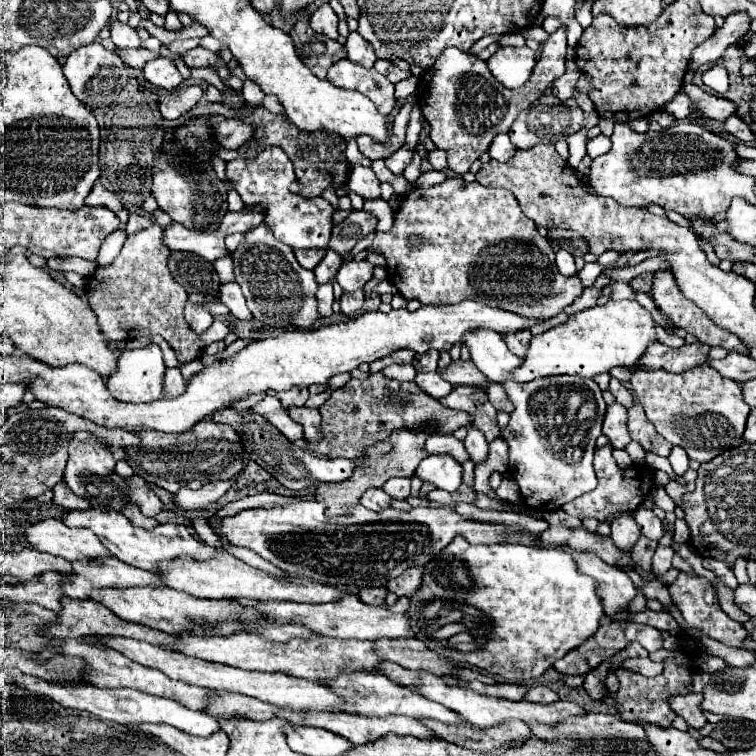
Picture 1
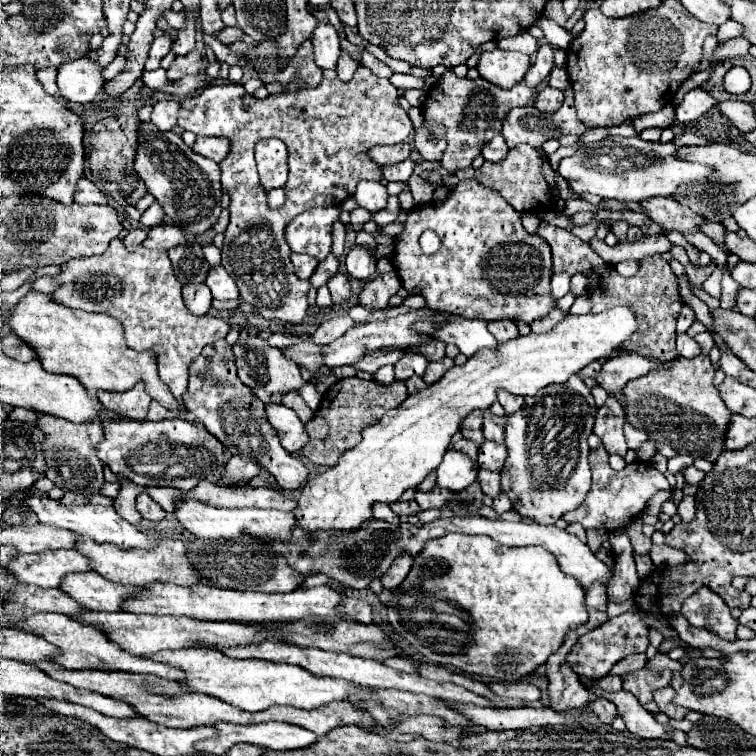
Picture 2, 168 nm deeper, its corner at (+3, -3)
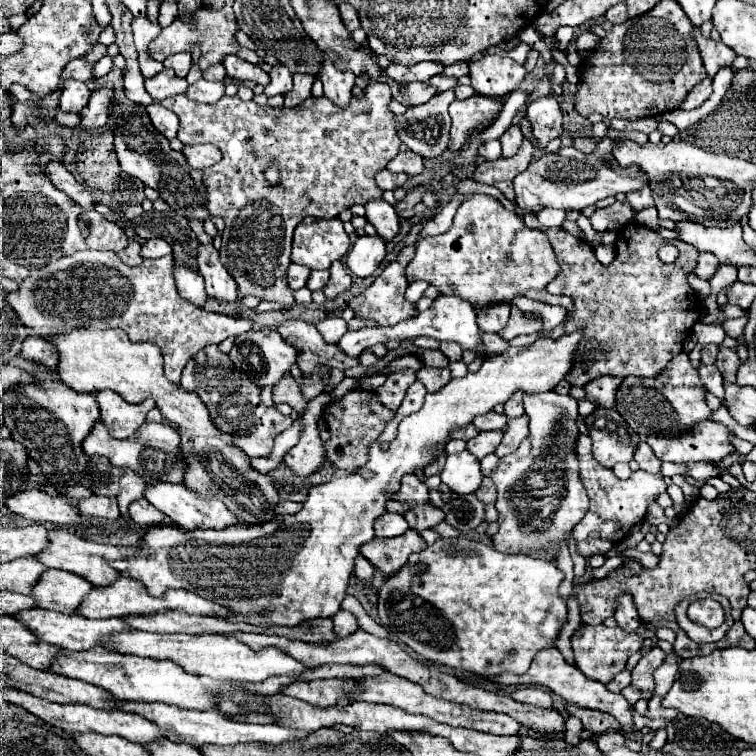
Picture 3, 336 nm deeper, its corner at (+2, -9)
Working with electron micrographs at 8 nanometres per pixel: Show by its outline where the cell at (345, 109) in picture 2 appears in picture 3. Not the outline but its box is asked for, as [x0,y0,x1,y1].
[161,83,401,307]

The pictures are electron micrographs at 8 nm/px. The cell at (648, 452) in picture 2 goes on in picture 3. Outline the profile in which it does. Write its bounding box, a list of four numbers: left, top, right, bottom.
[647,421,735,461]

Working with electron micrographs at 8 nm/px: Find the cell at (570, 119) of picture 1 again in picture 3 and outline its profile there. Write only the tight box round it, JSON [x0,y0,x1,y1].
[499,125,523,157]

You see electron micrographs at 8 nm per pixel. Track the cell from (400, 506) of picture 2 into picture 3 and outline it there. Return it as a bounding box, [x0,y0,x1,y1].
[403,503,445,531]

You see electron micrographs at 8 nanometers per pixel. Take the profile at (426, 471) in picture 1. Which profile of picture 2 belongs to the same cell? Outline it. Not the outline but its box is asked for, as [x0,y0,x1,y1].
[436,449,478,491]

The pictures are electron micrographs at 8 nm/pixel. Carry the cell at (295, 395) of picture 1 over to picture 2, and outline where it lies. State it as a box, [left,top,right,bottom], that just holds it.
[234,337,306,395]

